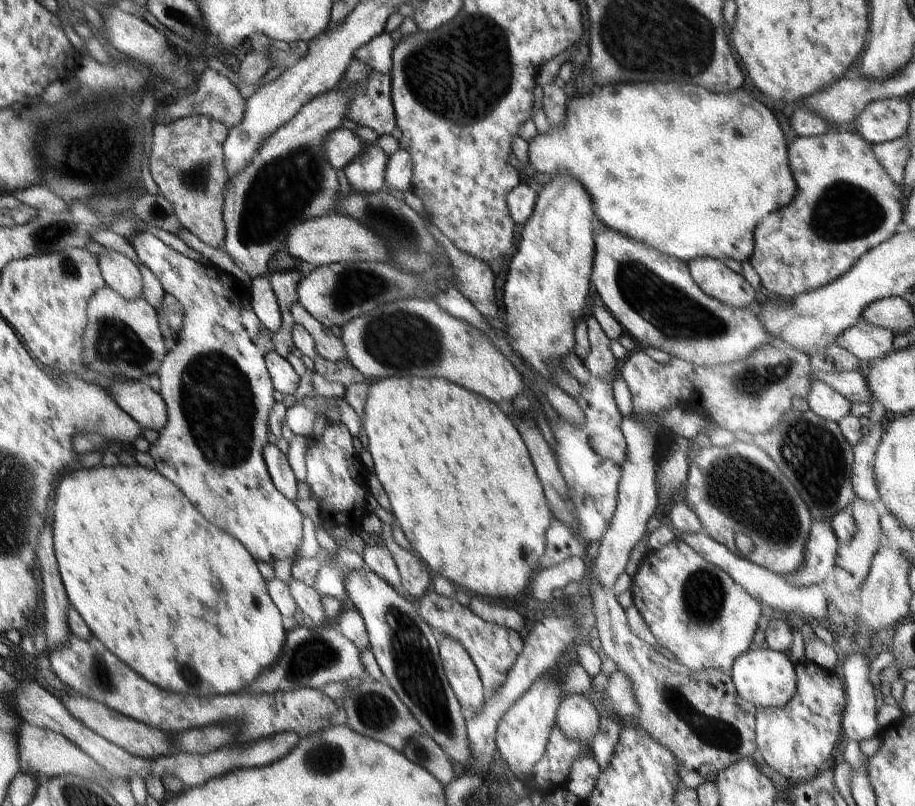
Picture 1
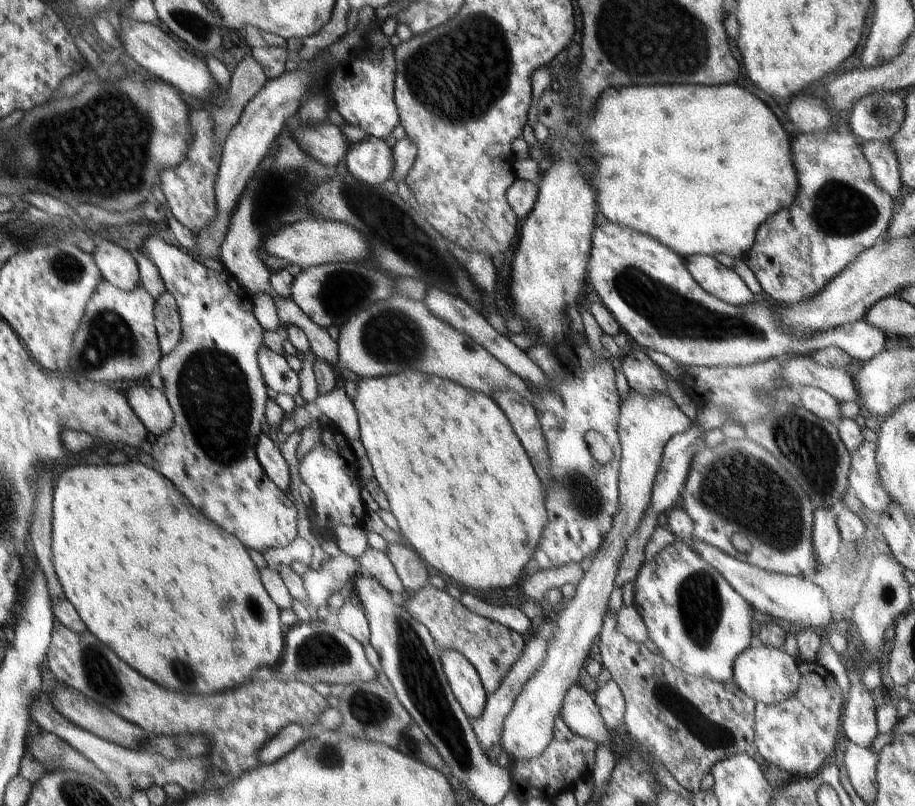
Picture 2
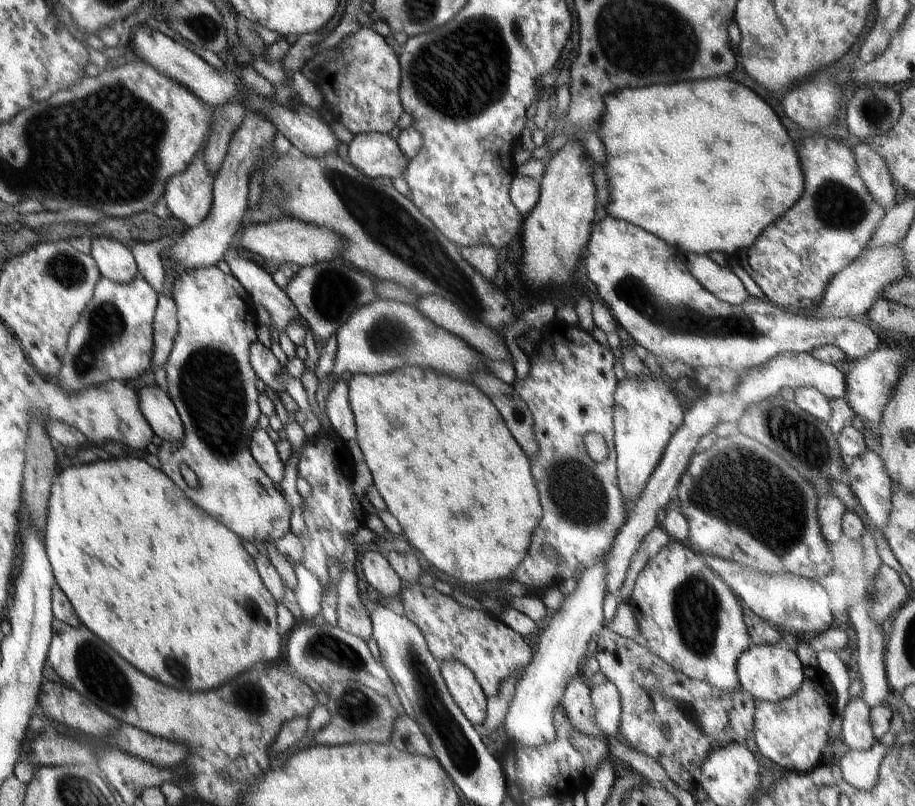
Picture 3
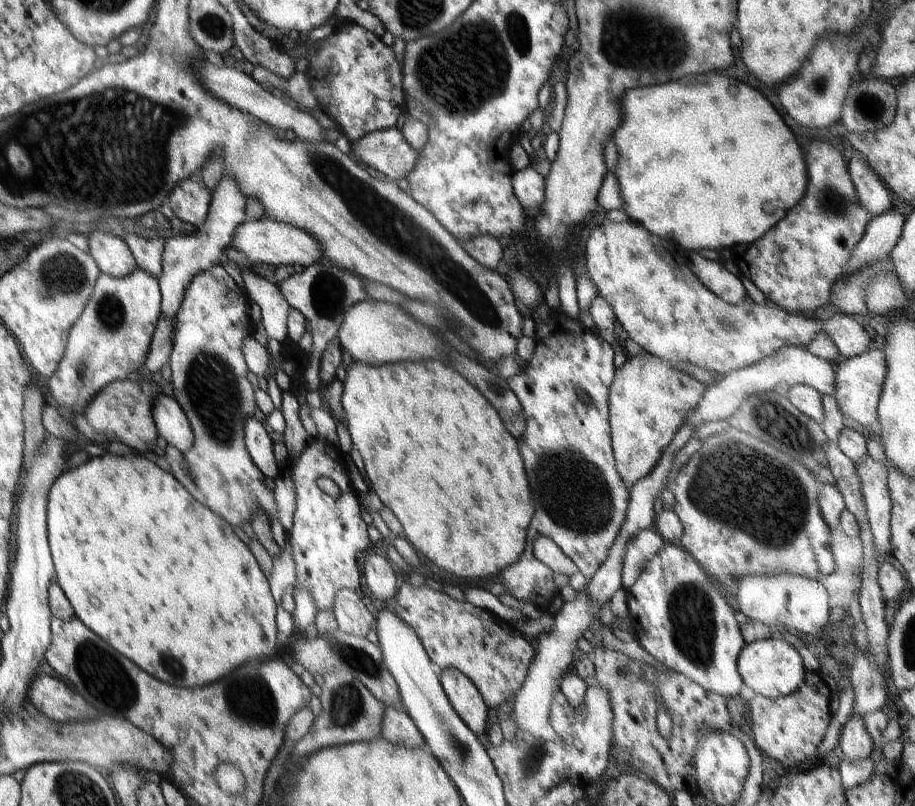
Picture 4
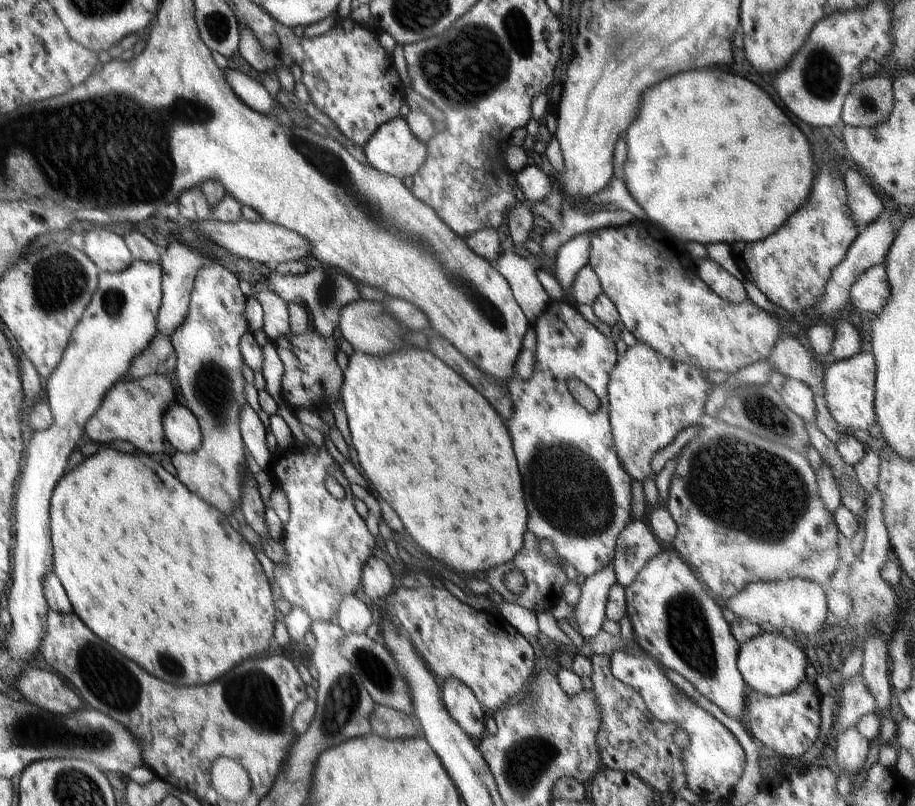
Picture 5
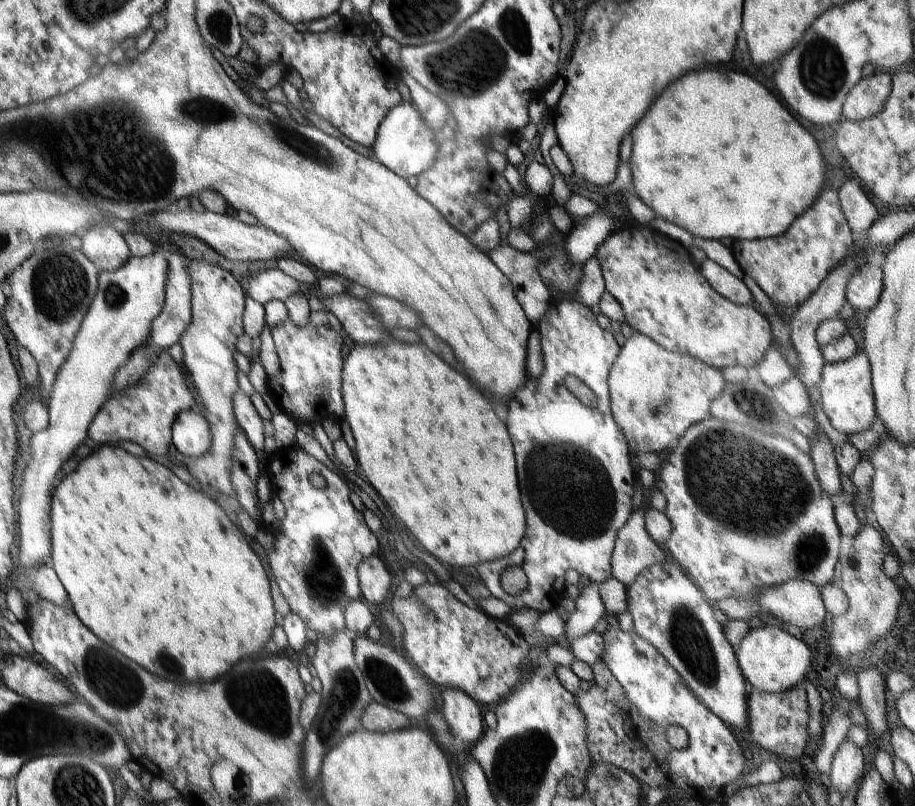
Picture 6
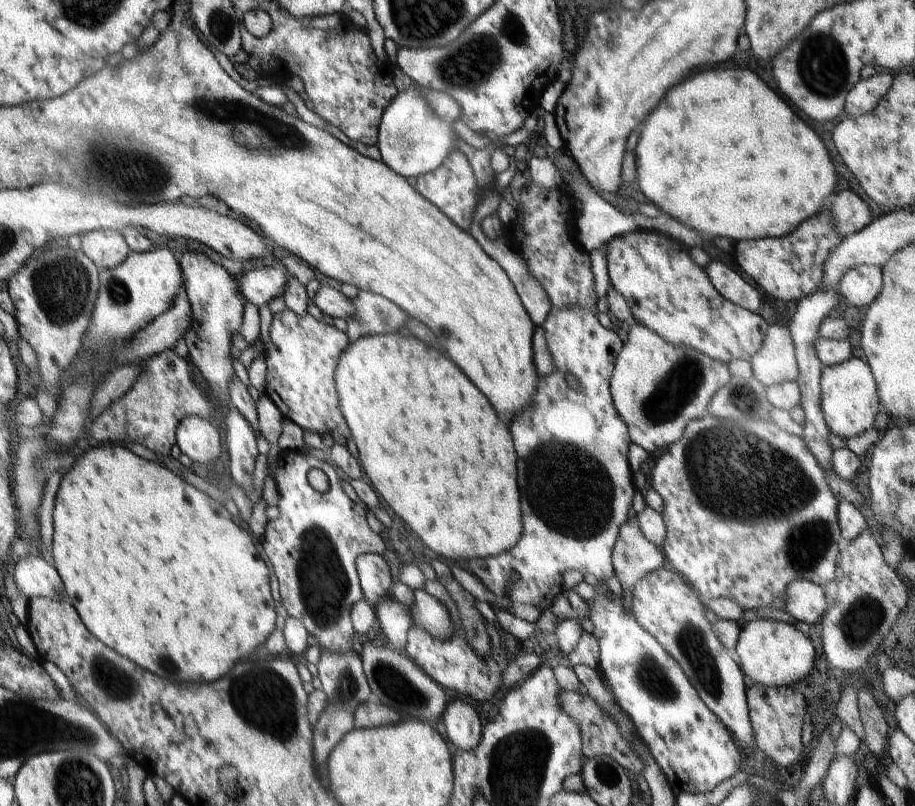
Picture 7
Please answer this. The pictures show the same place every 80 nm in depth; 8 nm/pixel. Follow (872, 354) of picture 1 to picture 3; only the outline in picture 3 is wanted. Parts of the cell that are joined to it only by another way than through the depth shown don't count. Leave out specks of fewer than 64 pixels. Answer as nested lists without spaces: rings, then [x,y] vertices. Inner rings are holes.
[[[607,215],[604,220],[591,224],[591,235],[586,246],[588,254],[586,254],[586,272],[590,282],[596,286],[596,292],[600,294],[600,298],[604,300],[604,304],[610,309],[612,316],[617,320],[620,326],[626,329],[626,332],[636,340],[640,346],[644,346],[646,350],[652,352],[656,356],[668,358],[668,360],[678,360],[678,362],[684,362],[693,369],[698,367],[728,367],[735,371],[752,370],[754,368],[760,368],[764,363],[767,363],[770,359],[781,355],[782,353],[811,353],[812,349],[820,348],[822,345],[834,345],[837,346],[850,361],[856,361],[868,356],[871,352],[874,352],[880,344],[881,337],[874,333],[873,327],[864,325],[862,322],[855,319],[818,319],[812,316],[805,317],[802,314],[798,314],[797,311],[785,310],[780,306],[773,304],[772,302],[760,301],[756,297],[749,296],[749,299],[740,306],[732,306],[719,298],[716,298],[711,292],[708,292],[697,280],[692,276],[689,270],[686,270],[686,266],[682,264],[682,260],[674,254],[672,247],[662,242],[657,236],[642,230],[639,226],[633,225],[626,221],[619,221]]]

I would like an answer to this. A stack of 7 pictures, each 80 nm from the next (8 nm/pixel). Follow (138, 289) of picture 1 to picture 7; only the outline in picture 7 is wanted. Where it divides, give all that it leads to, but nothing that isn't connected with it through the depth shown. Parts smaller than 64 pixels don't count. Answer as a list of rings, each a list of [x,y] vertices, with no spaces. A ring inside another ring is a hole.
[[[114,229],[88,231],[80,237],[81,251],[99,271],[116,268],[132,251],[122,234]]]

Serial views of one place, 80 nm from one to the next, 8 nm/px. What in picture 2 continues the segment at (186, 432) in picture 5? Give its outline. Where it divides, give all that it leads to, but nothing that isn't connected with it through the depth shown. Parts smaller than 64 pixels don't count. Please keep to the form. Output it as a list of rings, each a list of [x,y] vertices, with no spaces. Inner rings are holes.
[[[137,384],[120,392],[123,392],[132,412],[152,434],[159,437],[172,426],[173,412],[161,390],[156,390],[149,384]]]

